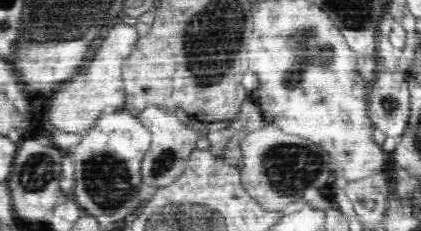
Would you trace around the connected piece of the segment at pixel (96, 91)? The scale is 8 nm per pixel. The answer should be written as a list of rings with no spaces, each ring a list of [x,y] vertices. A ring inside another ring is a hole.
[[[119,20],[111,26],[113,28],[107,32],[105,40],[99,44],[99,50],[89,60],[87,68],[79,70],[63,86],[63,90],[53,96],[51,106],[47,110],[47,120],[55,128],[59,128],[63,132],[73,132],[75,134],[79,134],[79,130],[87,132],[90,125],[97,120],[101,113],[123,109],[126,92],[124,80],[122,79],[122,64],[134,49],[134,45],[137,44],[139,34],[135,30],[135,25],[125,24]]]

